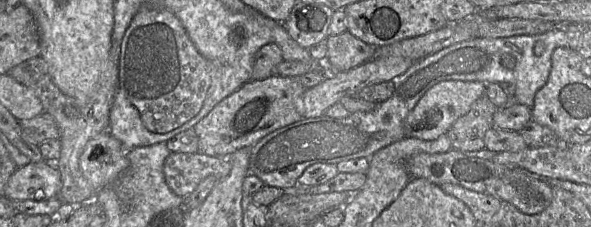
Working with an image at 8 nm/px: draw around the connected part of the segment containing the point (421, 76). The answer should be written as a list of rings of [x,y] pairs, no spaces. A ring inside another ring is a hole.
[[[558,26],[546,33],[537,35],[516,35],[500,38],[472,38],[446,47],[434,54],[415,61],[403,74],[395,77],[392,96],[377,104],[369,112],[350,113],[345,118],[332,118],[325,115],[307,118],[279,128],[255,143],[250,148],[249,174],[257,176],[265,186],[277,187],[284,191],[297,186],[297,180],[304,170],[317,163],[335,164],[357,158],[370,158],[379,150],[405,138],[404,120],[416,106],[420,98],[435,84],[442,81],[479,81],[484,84],[507,83],[514,88],[514,100],[517,104],[532,109],[536,92],[542,88],[549,77],[552,66],[552,53],[557,47],[567,47],[566,29]],[[541,41],[545,50],[541,55],[534,53],[534,45]]]

